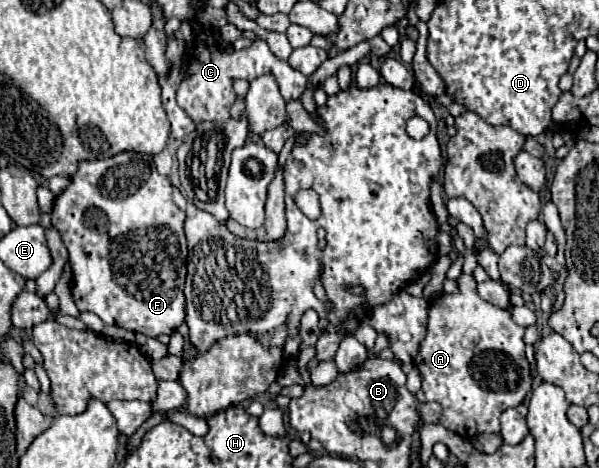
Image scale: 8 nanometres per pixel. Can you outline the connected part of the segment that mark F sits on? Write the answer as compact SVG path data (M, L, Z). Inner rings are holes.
M122 153L122 155L114 155L110 159L100 159L100 161L90 161L90 163L82 163L82 167L78 169L78 173L72 177L70 187L60 193L54 201L54 209L50 213L52 217L52 225L60 231L62 241L70 253L70 265L72 265L72 297L76 307L80 309L80 313L90 311L96 313L106 325L118 325L124 327L128 331L134 333L142 333L148 337L158 337L158 335L172 335L186 319L186 299L184 299L184 281L186 281L186 237L184 237L184 211L180 211L174 201L172 201L172 185L168 177L158 175L156 165L152 161L150 155L142 155L142 153Z

